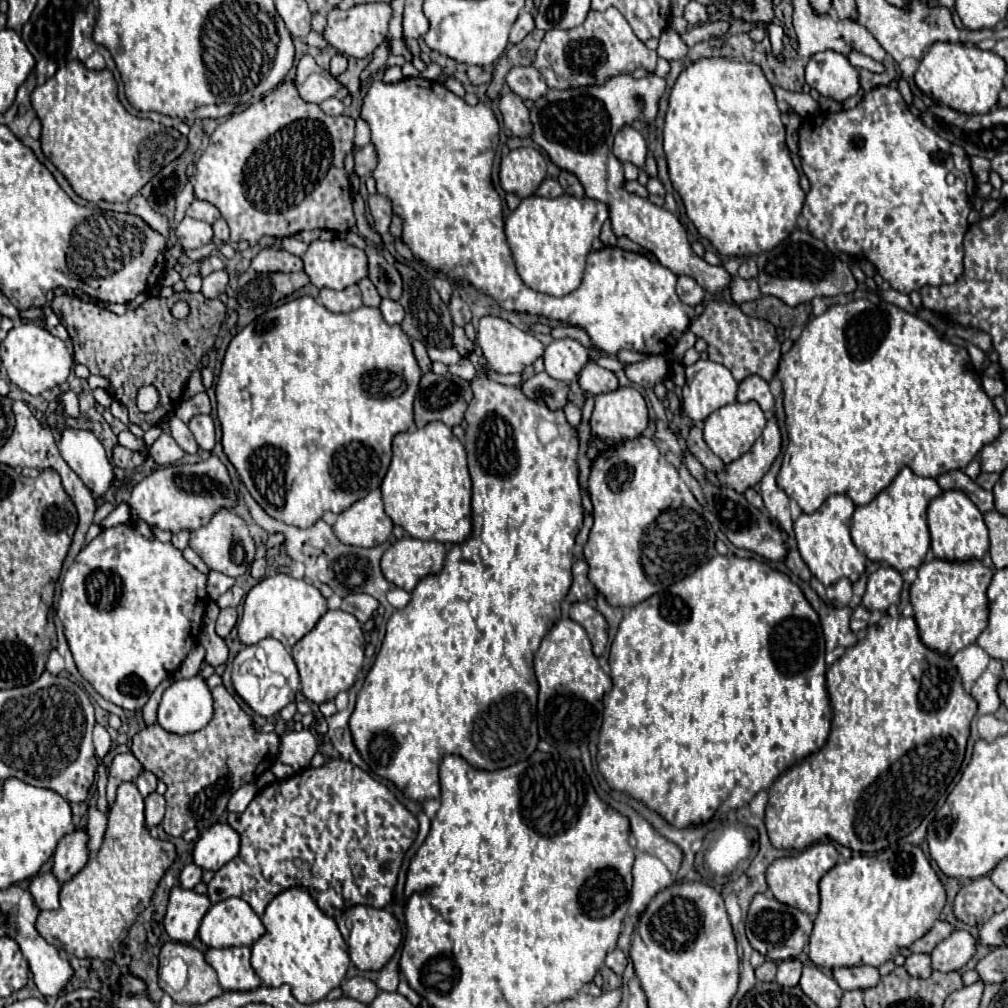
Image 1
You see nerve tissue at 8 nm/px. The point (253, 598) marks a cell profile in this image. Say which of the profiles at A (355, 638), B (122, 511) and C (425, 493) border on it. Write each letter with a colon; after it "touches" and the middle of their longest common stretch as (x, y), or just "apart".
A: touches (309, 631)
B: apart
C: apart

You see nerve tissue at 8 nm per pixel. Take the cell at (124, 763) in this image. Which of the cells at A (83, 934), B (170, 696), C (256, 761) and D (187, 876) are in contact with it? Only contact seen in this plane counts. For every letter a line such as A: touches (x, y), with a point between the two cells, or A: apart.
A: touches (117, 789)
B: apart
C: touches (137, 760)
D: apart

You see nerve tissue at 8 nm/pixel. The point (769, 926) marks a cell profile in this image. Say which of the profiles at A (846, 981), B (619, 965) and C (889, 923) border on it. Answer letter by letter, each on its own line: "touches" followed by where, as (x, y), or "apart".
A: apart
B: apart
C: touches (810, 935)

